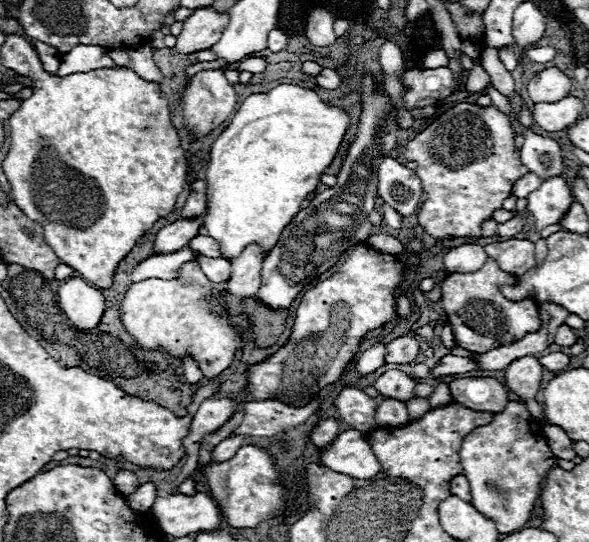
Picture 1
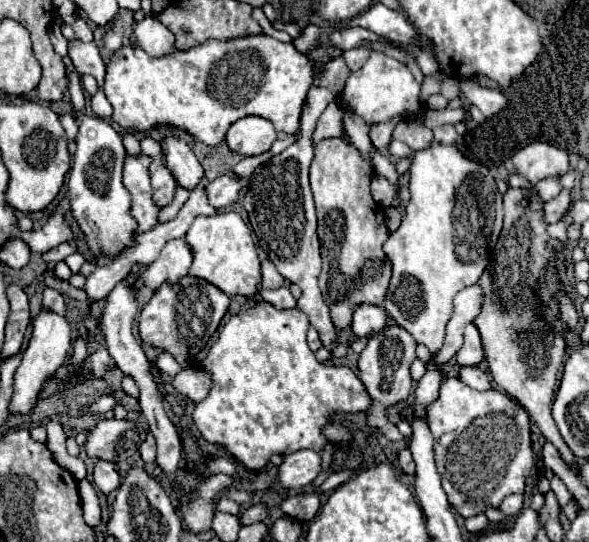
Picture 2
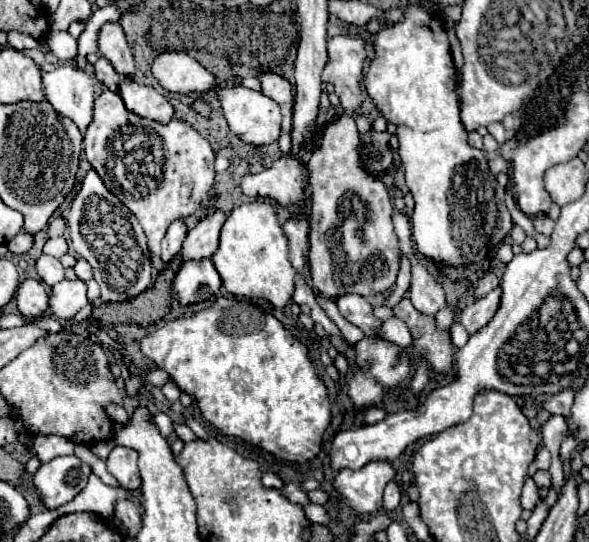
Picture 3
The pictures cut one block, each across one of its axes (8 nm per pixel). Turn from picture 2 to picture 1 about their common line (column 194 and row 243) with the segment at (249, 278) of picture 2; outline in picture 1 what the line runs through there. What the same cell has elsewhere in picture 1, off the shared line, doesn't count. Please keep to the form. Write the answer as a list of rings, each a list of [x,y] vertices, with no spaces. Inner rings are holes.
[[[280,84],[266,94],[250,94],[232,116],[232,122],[214,140],[206,170],[206,214],[204,228],[220,242],[222,256],[232,260],[250,244],[258,244],[266,256],[278,242],[282,230],[300,212],[300,202],[312,194],[324,170],[334,160],[338,146],[348,128],[348,114],[340,108],[324,104],[312,90]]]

